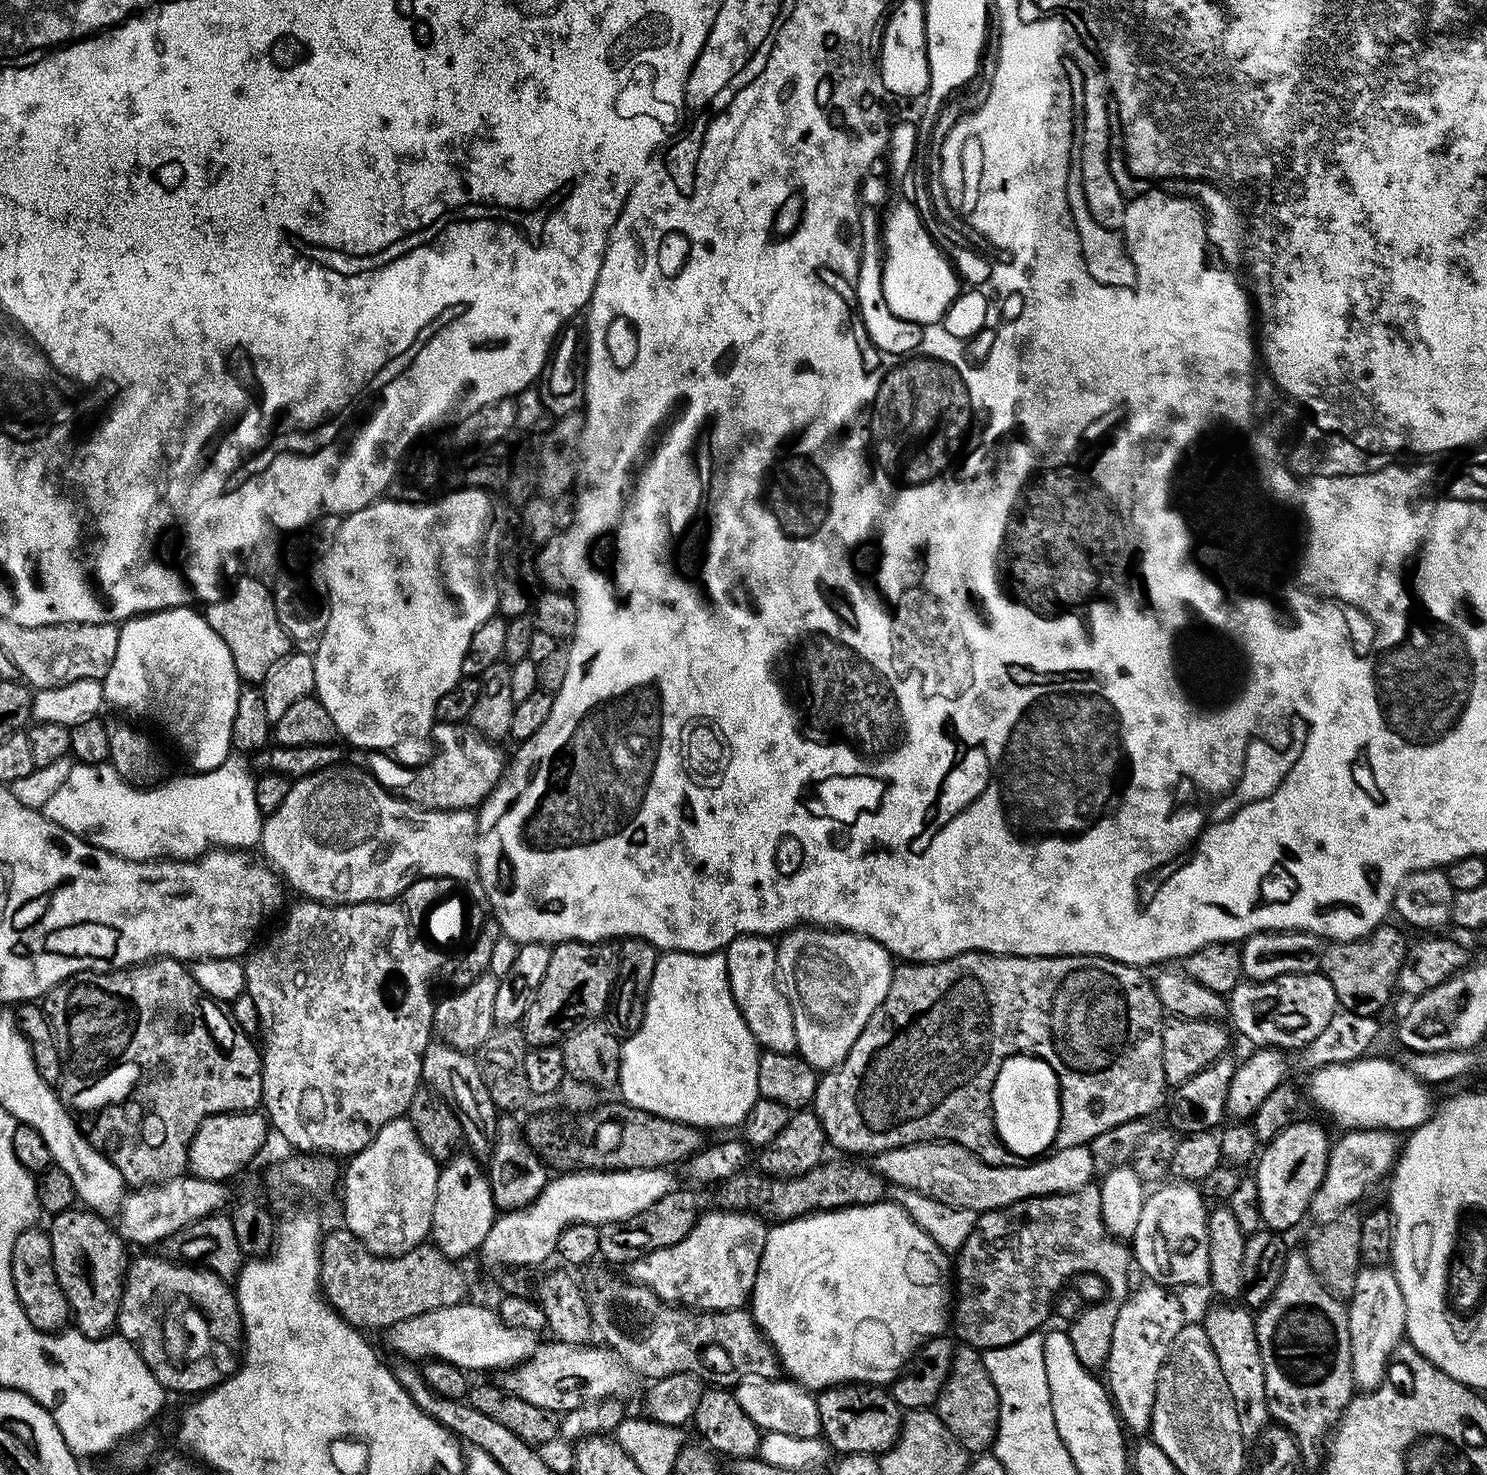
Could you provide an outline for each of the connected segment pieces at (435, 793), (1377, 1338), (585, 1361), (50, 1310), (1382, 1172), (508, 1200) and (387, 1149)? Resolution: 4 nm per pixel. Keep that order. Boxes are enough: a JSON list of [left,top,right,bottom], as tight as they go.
[[367,723,506,812],[1347,1266,1406,1390],[502,1343,630,1414],[12,1226,70,1333],[1308,1129,1400,1224],[486,1114,550,1212],[342,1118,441,1256]]

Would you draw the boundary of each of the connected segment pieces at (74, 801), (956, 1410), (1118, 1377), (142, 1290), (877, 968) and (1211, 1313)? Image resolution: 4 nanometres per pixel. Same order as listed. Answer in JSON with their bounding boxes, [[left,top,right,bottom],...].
[[42,758,264,862],[934,1343,1000,1454],[1106,1282,1186,1433],[117,1254,243,1396],[776,926,894,1070],[1202,1302,1269,1441]]

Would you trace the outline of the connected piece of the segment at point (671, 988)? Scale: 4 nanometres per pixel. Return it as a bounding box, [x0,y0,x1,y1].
[618,951,761,1128]

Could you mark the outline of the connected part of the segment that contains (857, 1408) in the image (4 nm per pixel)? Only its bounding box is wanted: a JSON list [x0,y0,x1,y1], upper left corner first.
[816,1384,902,1455]

